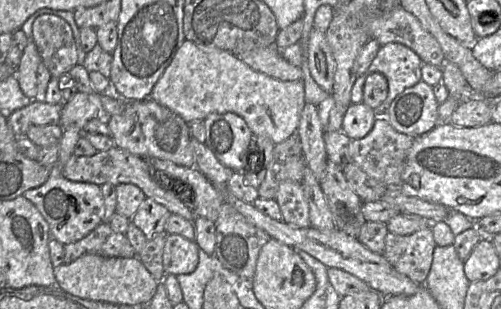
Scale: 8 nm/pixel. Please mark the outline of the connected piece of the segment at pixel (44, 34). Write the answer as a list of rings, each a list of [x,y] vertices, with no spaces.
[[[39,16],[33,24],[31,41],[35,43],[42,62],[55,78],[68,73],[80,60],[73,30],[60,16]]]

